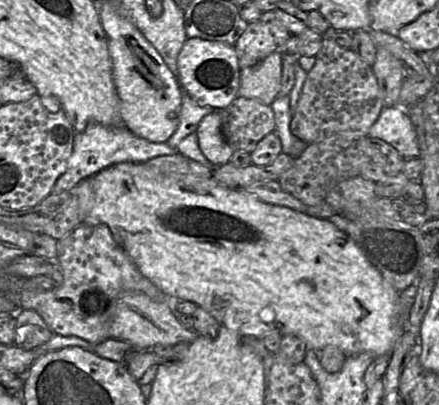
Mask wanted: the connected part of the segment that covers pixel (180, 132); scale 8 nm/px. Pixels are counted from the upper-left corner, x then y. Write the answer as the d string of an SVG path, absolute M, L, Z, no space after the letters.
M179 85L181 91L181 108L179 113L179 123L168 140L169 146L177 149L179 143L190 133L196 131L202 118L214 111L211 106L201 106L195 102L190 95Z

